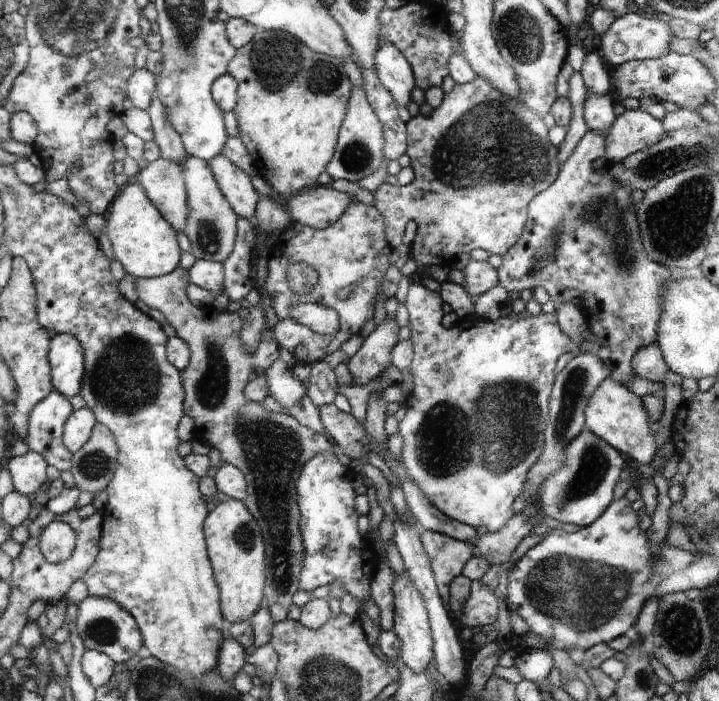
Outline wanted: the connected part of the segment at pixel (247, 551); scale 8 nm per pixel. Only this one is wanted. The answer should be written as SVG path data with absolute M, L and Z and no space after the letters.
M224 500L212 510L206 520L207 552L212 552L212 568L216 568L216 580L220 580L219 592L224 592L224 618L229 623L254 614L264 598L264 582L267 582L268 560L264 560L262 529L243 501Z

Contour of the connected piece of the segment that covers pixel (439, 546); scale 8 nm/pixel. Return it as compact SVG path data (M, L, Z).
M423 529L420 538L422 546L430 558L442 602L449 604L451 582L462 574L464 564L477 554L476 548L470 543L432 530Z

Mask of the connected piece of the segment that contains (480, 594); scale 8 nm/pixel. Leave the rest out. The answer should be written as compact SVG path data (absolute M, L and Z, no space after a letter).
M474 581L468 600L464 604L462 616L455 619L459 627L486 626L494 624L498 616L498 600L492 590L488 589L482 582Z

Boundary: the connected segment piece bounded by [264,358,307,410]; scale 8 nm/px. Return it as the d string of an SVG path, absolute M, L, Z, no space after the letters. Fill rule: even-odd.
M280 358L264 374L268 380L268 394L284 409L296 406L307 395L306 383L294 378L292 367Z

